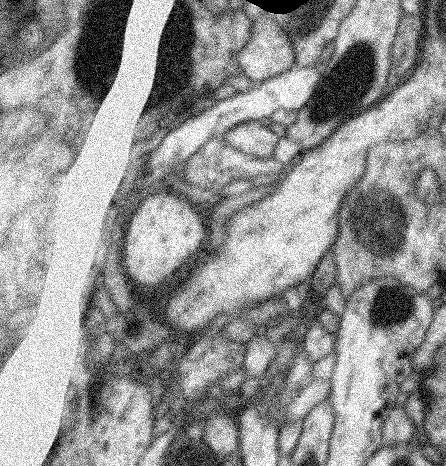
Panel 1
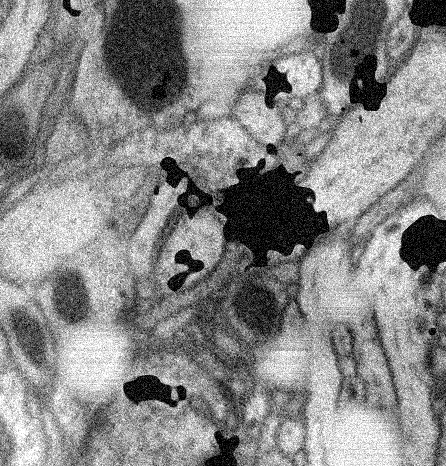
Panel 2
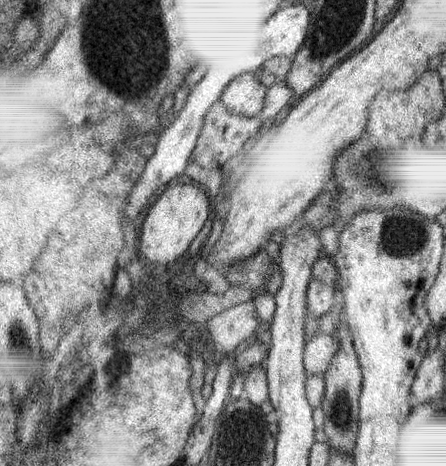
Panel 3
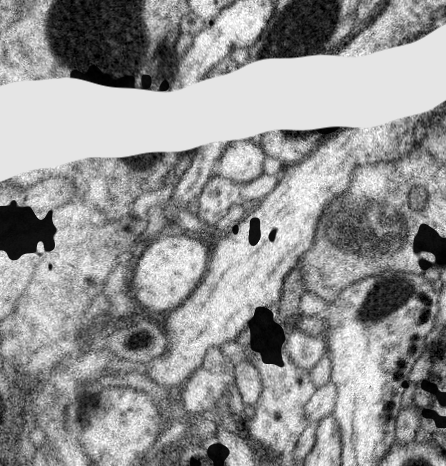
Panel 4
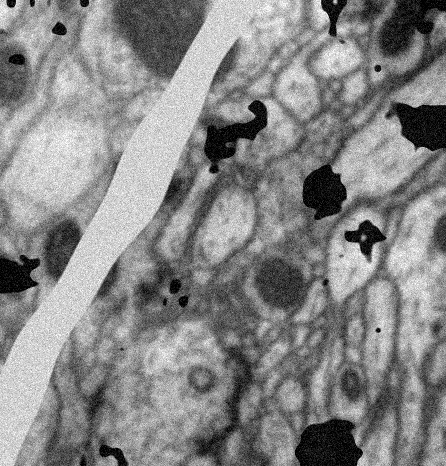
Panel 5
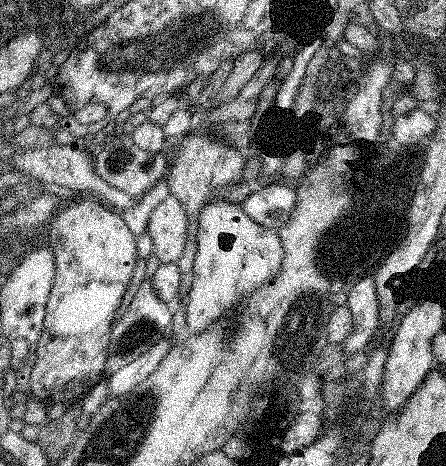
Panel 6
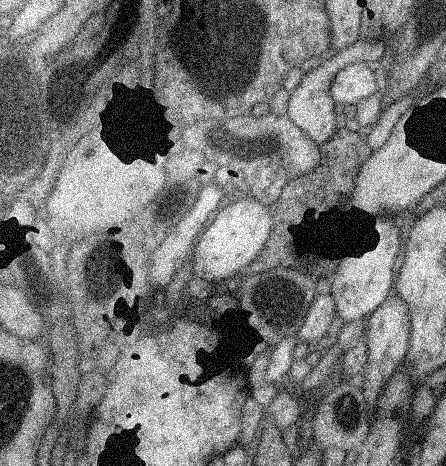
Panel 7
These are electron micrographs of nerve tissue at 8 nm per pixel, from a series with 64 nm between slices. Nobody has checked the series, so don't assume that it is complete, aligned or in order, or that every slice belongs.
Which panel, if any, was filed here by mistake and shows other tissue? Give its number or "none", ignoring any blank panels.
6

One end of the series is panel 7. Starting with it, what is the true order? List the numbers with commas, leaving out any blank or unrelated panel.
7, 5, 2, 3, 1, 4

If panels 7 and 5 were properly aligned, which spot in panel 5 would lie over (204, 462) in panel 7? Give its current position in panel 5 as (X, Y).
(205, 444)

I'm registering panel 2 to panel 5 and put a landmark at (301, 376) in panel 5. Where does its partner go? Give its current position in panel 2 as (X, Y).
(301, 407)

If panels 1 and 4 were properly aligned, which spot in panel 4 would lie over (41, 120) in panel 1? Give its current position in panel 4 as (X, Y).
(70, 182)

